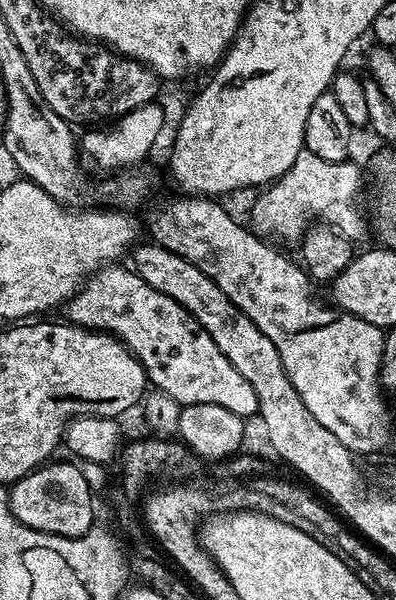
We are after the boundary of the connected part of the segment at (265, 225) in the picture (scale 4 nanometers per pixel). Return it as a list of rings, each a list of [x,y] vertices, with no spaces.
[[[303,149],[299,157],[295,157],[291,169],[287,169],[285,175],[266,186],[258,195],[261,196],[253,203],[252,226],[266,236],[278,235],[296,244],[304,239],[314,221],[333,227],[350,241],[358,241],[365,235],[367,215],[357,204],[357,198],[361,195],[361,171],[353,161],[323,161],[323,157],[315,157],[315,153]]]

